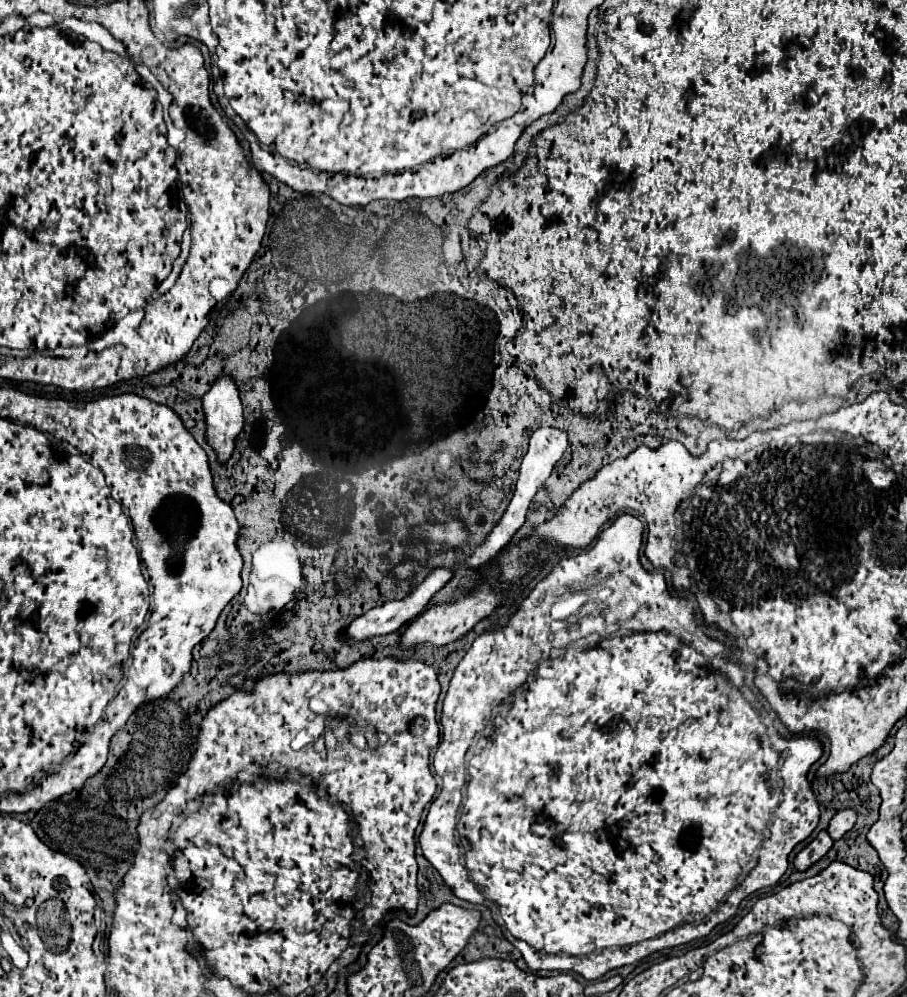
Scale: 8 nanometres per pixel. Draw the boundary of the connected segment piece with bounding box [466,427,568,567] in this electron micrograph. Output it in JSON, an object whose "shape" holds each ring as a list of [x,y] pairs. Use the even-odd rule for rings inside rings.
{"shape":[[[540,427],[538,431],[532,433],[530,437],[530,445],[528,445],[528,453],[524,455],[522,459],[522,465],[520,465],[520,477],[518,477],[518,483],[516,483],[516,491],[514,491],[514,497],[502,517],[502,521],[492,529],[492,533],[488,535],[488,539],[472,553],[472,557],[466,561],[470,567],[480,567],[484,565],[486,561],[494,559],[506,543],[510,543],[512,535],[524,525],[526,521],[526,513],[528,513],[528,507],[536,495],[536,491],[540,489],[540,485],[550,477],[554,465],[562,459],[564,451],[568,449],[568,431],[566,429],[558,429],[558,427]]]}

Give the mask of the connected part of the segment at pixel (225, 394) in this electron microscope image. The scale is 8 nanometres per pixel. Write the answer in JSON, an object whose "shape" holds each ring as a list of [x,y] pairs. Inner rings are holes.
{"shape":[[[220,375],[210,391],[202,397],[206,413],[206,435],[220,461],[226,461],[234,451],[234,439],[244,427],[240,389],[232,375]]]}

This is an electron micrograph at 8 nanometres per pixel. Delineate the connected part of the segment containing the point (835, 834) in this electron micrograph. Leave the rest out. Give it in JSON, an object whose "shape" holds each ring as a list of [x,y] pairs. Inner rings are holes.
{"shape":[[[842,809],[832,817],[832,821],[828,825],[828,833],[832,839],[840,839],[840,837],[844,837],[844,833],[848,833],[854,827],[854,823],[856,823],[856,811]]]}

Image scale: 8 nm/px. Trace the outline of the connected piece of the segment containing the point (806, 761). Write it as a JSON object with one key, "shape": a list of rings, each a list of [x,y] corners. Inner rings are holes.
{"shape":[[[626,513],[626,515],[620,515],[608,529],[602,531],[598,541],[588,551],[562,559],[552,569],[552,573],[546,579],[542,579],[532,589],[532,593],[522,601],[520,609],[510,617],[506,627],[502,627],[498,631],[482,633],[472,643],[470,651],[464,655],[464,659],[456,667],[454,677],[450,681],[450,689],[448,689],[446,699],[444,699],[444,715],[442,715],[444,735],[442,735],[442,741],[440,741],[440,745],[436,749],[436,755],[434,755],[434,771],[442,777],[442,789],[430,805],[424,829],[420,833],[420,847],[422,847],[424,857],[430,859],[434,869],[442,875],[444,883],[456,893],[456,897],[466,899],[474,905],[484,905],[484,903],[492,903],[492,901],[496,901],[500,905],[500,913],[504,917],[506,927],[512,931],[514,937],[518,937],[518,939],[508,937],[508,941],[522,953],[526,965],[532,971],[574,971],[578,975],[584,975],[588,981],[592,981],[592,979],[602,977],[610,969],[616,969],[616,967],[622,967],[622,965],[628,965],[628,963],[638,963],[640,959],[652,955],[654,951],[670,949],[670,947],[676,947],[676,945],[706,937],[714,927],[728,921],[736,914],[736,907],[744,897],[752,895],[754,891],[758,891],[762,887],[774,885],[784,875],[784,871],[788,867],[790,851],[816,829],[818,819],[820,819],[818,801],[816,801],[816,797],[810,789],[810,783],[806,779],[808,769],[822,755],[820,743],[812,737],[778,739],[778,743],[776,743],[778,753],[776,753],[776,749],[770,743],[766,725],[762,727],[760,715],[750,707],[750,703],[742,697],[742,693],[738,689],[744,683],[744,673],[738,665],[736,655],[724,643],[718,643],[716,639],[710,639],[704,631],[700,631],[696,627],[692,605],[686,599],[678,599],[678,597],[668,593],[666,577],[662,573],[648,573],[648,571],[642,569],[642,565],[638,561],[640,545],[642,545],[642,523],[636,517]],[[602,581],[604,581],[604,587],[612,589],[612,609],[604,611],[606,621],[612,621],[612,627],[614,627],[612,631],[618,631],[620,621],[626,621],[626,629],[636,631],[636,633],[628,633],[628,635],[622,635],[622,637],[612,635],[612,637],[606,637],[606,639],[600,639],[594,647],[590,647],[586,651],[570,651],[570,653],[564,651],[564,655],[550,659],[550,651],[552,651],[552,627],[550,627],[552,625],[552,605],[556,601],[567,599],[575,591],[581,591],[581,589],[582,591],[588,591],[588,589],[600,585]],[[466,775],[468,775],[466,799],[464,799],[464,809],[466,811],[460,811],[460,821],[458,821],[458,809],[462,805],[462,787],[466,783]],[[456,831],[460,835],[460,841],[464,841],[464,845],[466,845],[466,853],[464,853],[464,847],[454,839]],[[750,855],[756,857],[758,865],[746,875],[746,879],[742,879],[742,883],[738,883],[738,887],[734,887],[738,877],[744,873],[744,865],[748,863]],[[626,945],[632,945],[632,947],[630,949],[600,951],[604,947],[626,947]]]}

